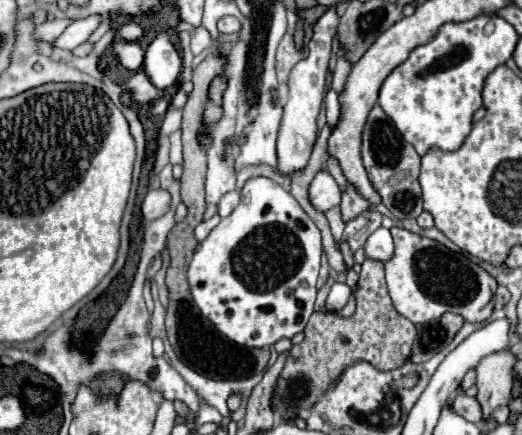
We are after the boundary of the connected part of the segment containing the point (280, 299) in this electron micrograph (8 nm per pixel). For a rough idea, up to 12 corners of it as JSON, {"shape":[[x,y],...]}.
{"shape":[[252,178],[186,276],[220,334],[264,348],[314,312],[320,230]]}

